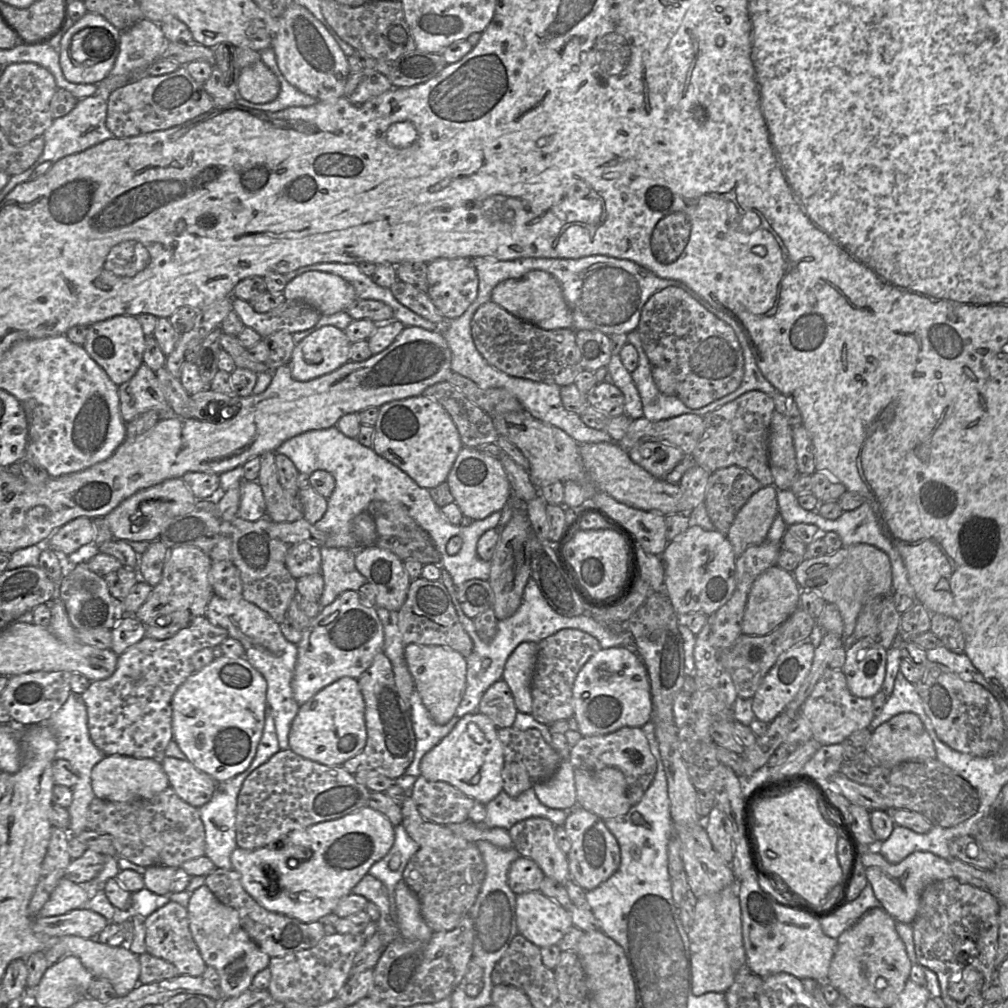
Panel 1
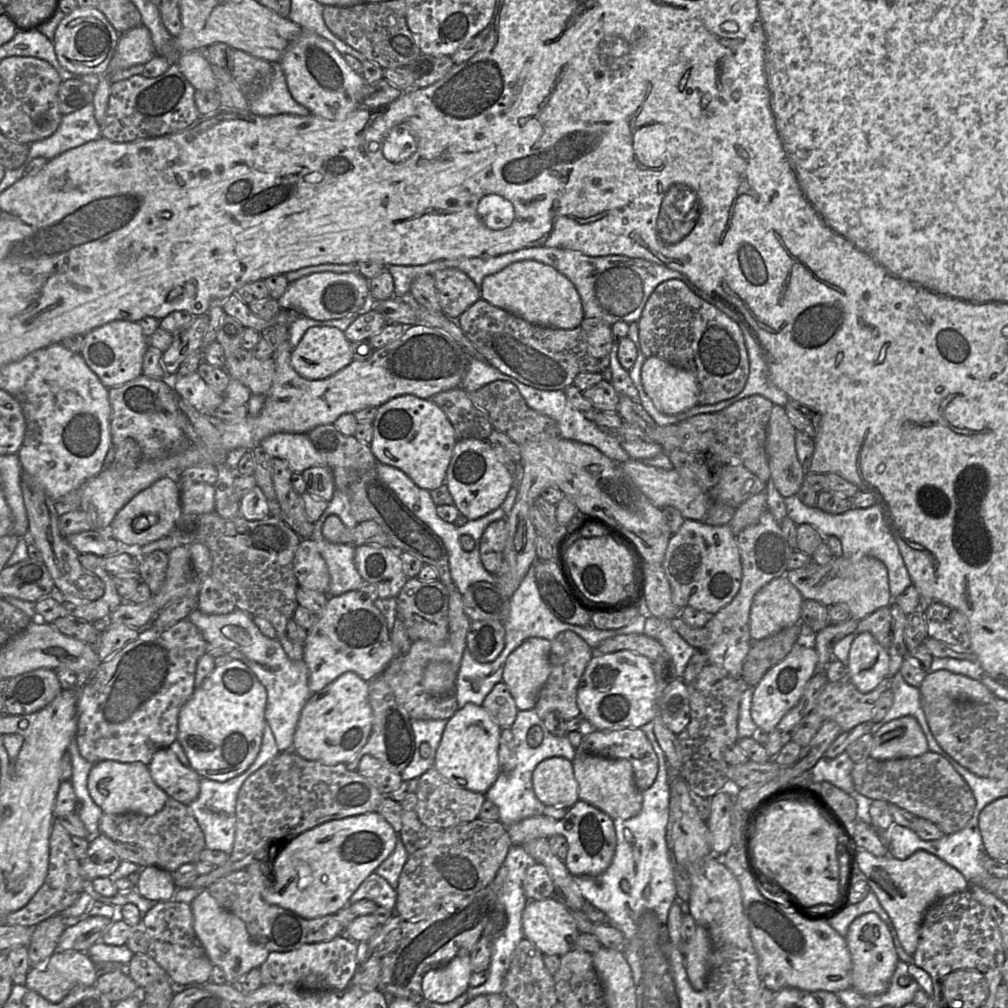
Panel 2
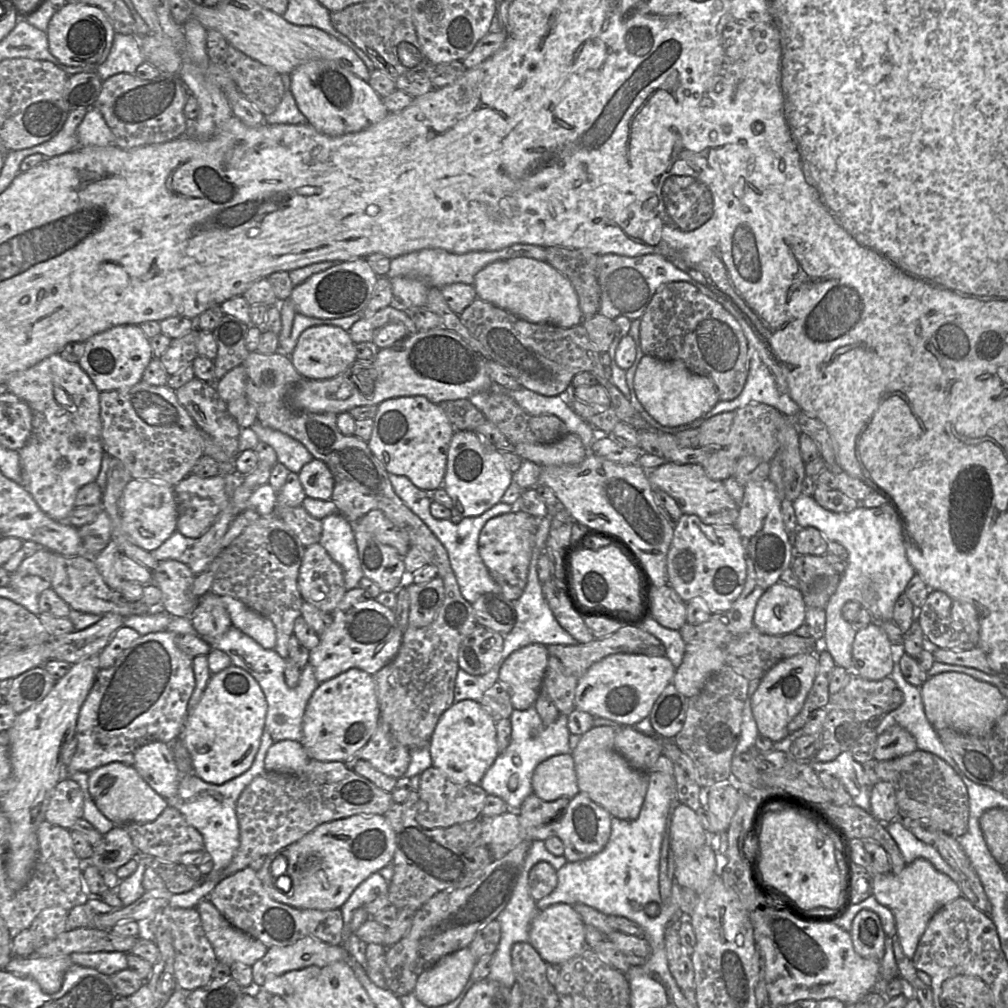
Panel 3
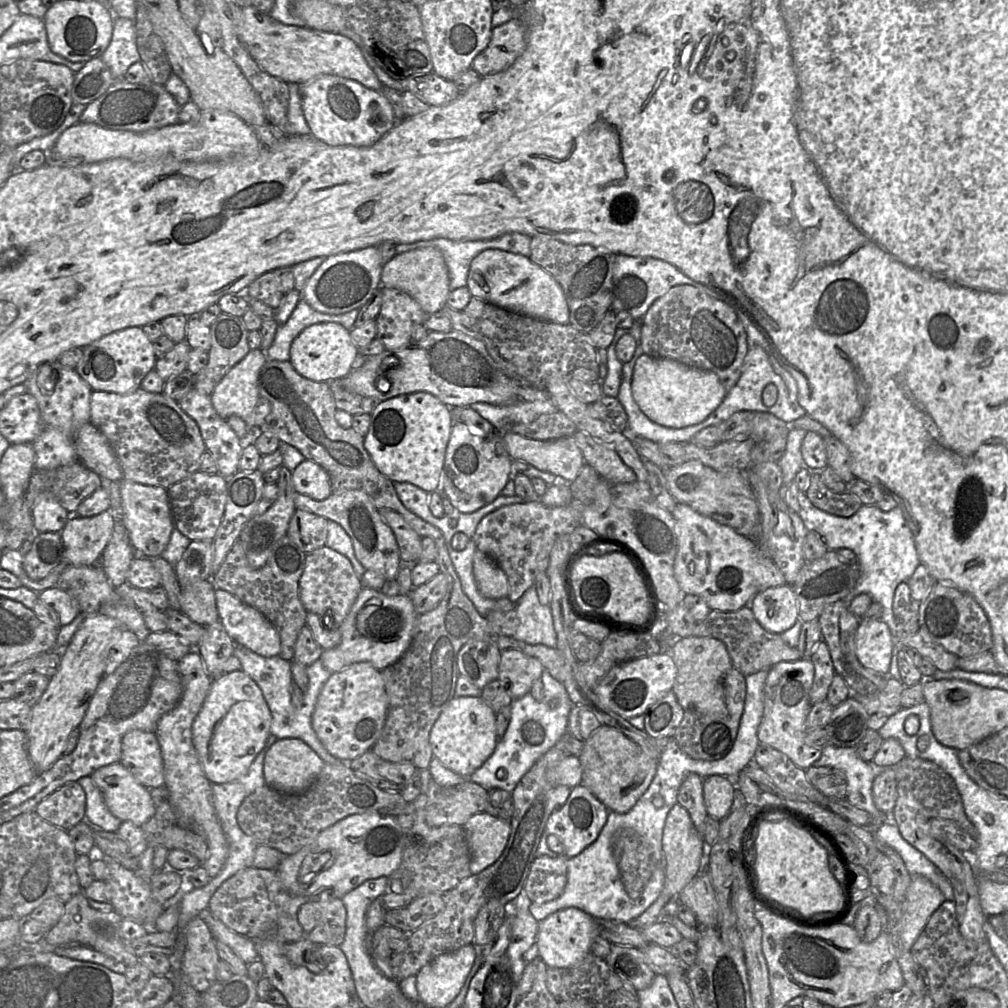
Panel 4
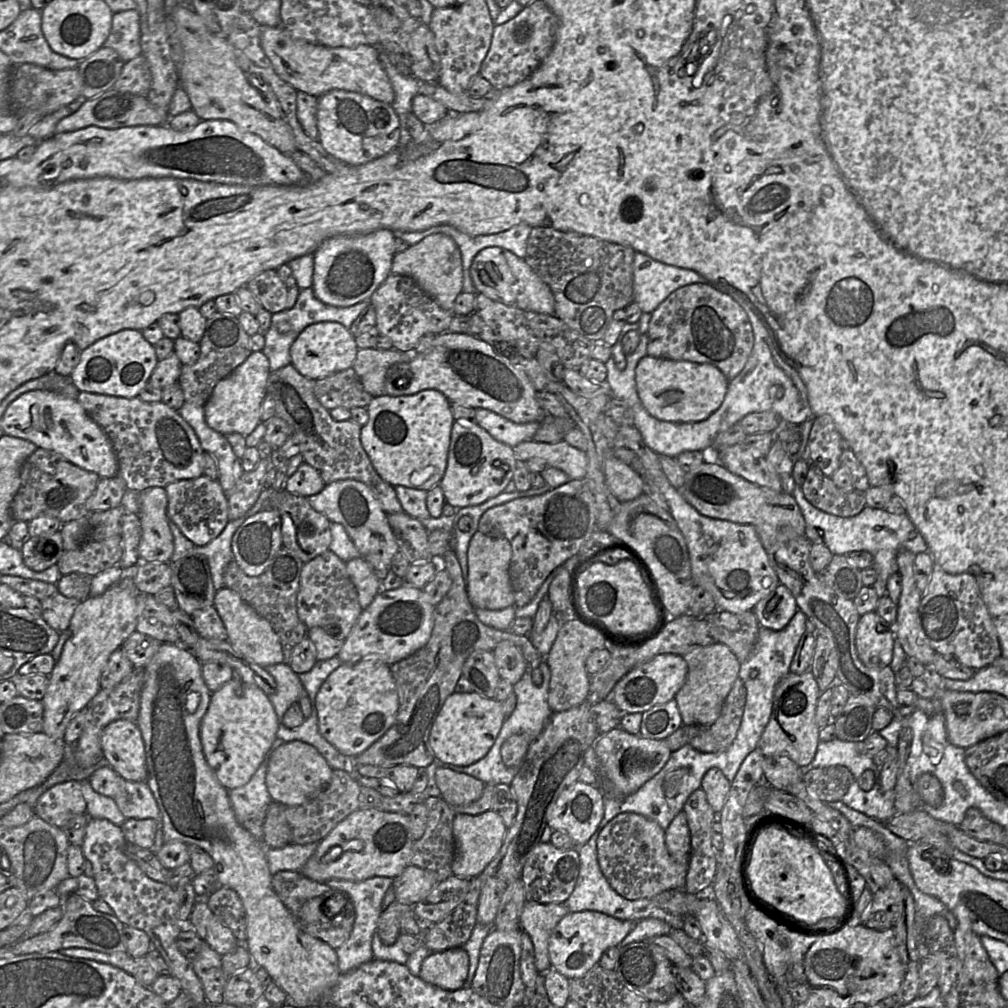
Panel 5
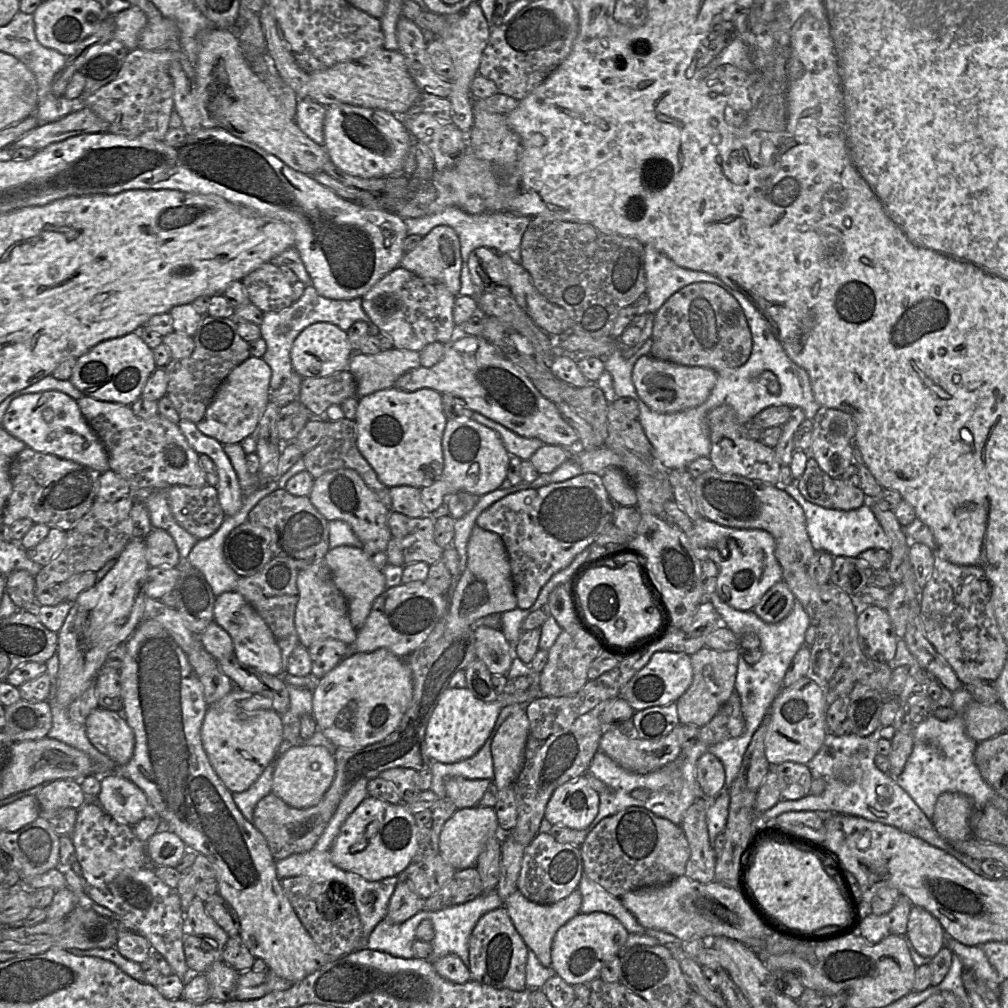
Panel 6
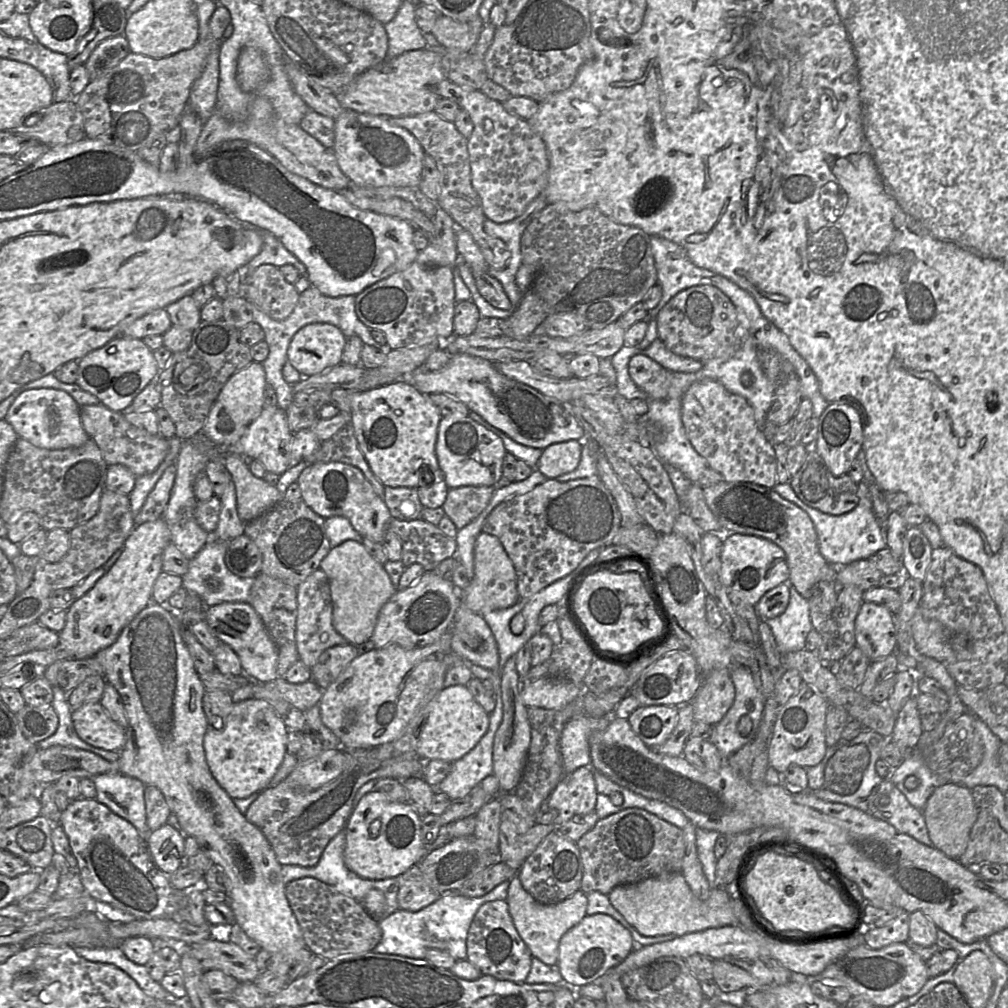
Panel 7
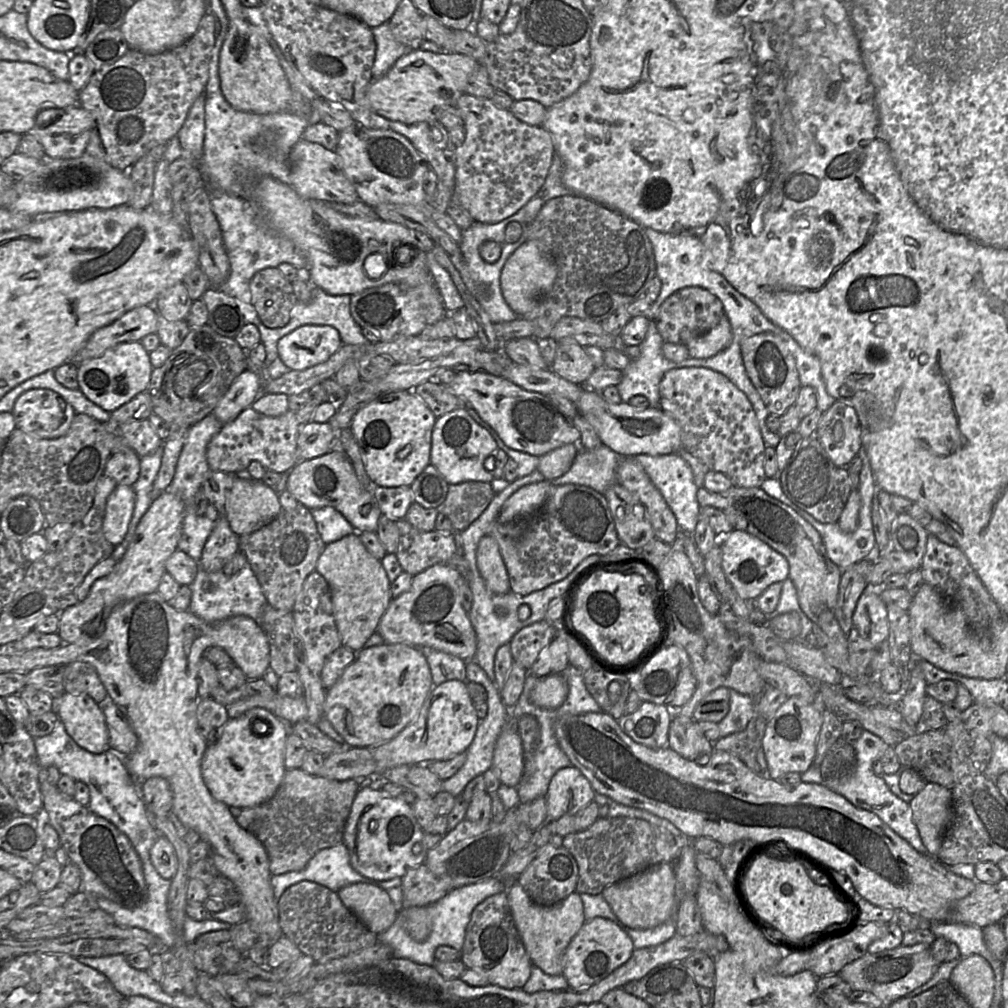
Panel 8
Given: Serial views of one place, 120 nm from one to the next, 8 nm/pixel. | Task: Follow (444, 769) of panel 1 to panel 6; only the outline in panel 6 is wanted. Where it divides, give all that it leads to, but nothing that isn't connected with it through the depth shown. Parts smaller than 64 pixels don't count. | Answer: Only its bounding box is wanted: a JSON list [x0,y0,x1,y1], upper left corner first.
[425,684,544,764]

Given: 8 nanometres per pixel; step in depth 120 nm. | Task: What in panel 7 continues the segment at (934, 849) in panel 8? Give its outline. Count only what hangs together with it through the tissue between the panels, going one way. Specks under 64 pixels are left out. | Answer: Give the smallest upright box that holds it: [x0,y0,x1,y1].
[922,783,977,860]

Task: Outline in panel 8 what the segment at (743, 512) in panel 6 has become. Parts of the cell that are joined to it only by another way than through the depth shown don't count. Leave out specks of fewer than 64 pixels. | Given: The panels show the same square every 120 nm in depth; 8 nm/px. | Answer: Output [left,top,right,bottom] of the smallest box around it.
[697,486,842,622]

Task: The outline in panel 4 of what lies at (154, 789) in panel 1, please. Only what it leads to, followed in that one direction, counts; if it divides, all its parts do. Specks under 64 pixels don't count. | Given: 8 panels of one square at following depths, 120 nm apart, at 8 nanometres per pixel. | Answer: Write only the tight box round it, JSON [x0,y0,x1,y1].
[91,763,156,826]

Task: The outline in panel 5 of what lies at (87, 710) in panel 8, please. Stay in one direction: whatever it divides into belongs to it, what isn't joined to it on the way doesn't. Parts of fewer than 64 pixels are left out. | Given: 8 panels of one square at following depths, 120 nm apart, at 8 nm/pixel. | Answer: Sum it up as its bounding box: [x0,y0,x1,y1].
[101,719,146,782]

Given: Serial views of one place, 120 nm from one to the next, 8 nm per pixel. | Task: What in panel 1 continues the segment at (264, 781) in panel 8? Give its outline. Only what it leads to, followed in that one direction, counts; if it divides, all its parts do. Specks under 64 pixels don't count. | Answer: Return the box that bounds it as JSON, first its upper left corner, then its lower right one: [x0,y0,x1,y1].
[172,655,267,782]

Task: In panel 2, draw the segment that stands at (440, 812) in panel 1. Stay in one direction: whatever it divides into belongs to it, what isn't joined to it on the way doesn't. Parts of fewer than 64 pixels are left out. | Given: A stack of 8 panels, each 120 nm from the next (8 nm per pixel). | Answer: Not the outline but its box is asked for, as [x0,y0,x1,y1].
[417,767,485,828]

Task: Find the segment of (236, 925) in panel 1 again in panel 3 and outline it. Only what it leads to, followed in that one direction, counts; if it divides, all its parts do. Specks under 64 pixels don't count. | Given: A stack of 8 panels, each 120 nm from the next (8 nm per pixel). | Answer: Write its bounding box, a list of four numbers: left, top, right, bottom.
[196,898,269,967]

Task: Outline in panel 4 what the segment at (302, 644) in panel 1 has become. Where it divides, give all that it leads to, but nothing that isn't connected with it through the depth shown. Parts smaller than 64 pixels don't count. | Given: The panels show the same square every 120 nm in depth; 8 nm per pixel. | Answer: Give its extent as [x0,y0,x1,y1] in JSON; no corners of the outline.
[320,586,417,673]

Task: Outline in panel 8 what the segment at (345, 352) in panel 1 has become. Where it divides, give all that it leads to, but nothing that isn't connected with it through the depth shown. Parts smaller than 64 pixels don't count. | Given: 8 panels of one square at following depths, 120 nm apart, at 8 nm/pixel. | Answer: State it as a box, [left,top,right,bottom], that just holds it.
[278,325,342,371]

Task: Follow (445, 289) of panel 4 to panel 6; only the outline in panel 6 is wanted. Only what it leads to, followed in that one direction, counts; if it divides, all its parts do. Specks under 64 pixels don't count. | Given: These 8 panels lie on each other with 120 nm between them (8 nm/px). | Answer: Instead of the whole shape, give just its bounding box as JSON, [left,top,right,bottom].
[398,225,462,297]

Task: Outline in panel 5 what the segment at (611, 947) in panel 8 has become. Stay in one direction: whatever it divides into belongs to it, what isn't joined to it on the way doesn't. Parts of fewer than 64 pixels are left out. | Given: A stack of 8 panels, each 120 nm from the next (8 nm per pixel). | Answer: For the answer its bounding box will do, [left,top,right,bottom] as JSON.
[548,910,637,979]

